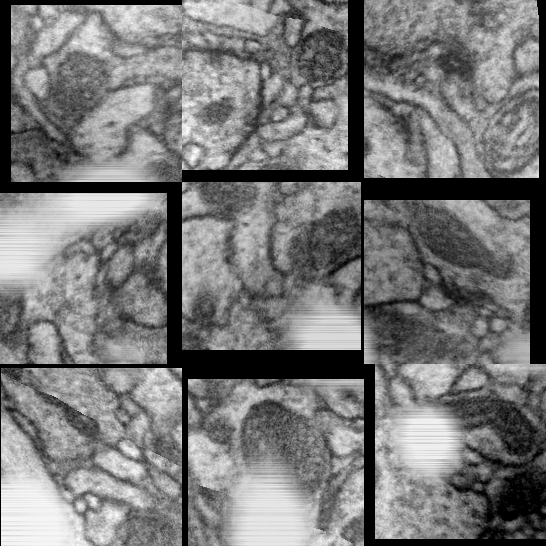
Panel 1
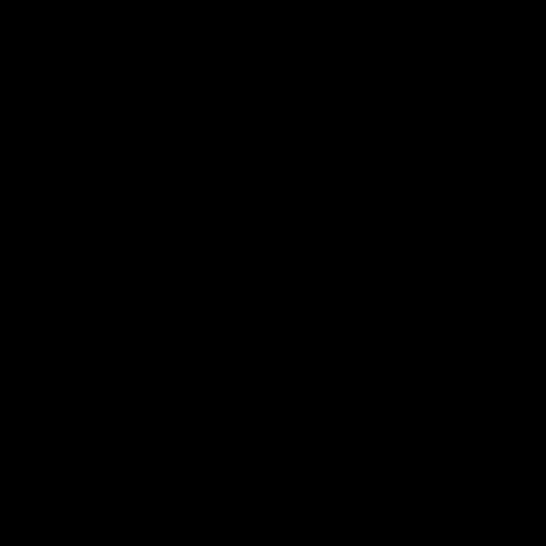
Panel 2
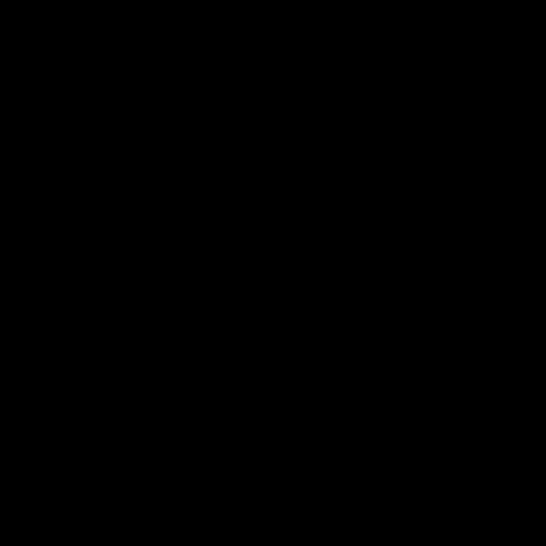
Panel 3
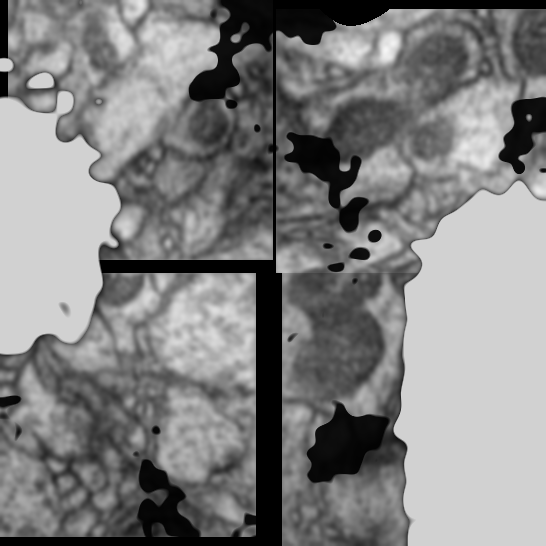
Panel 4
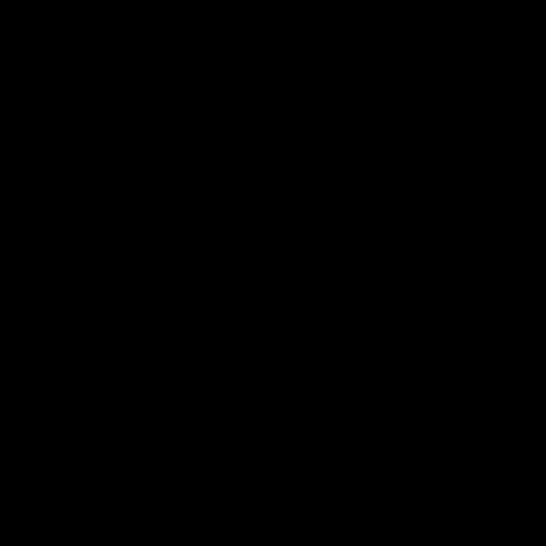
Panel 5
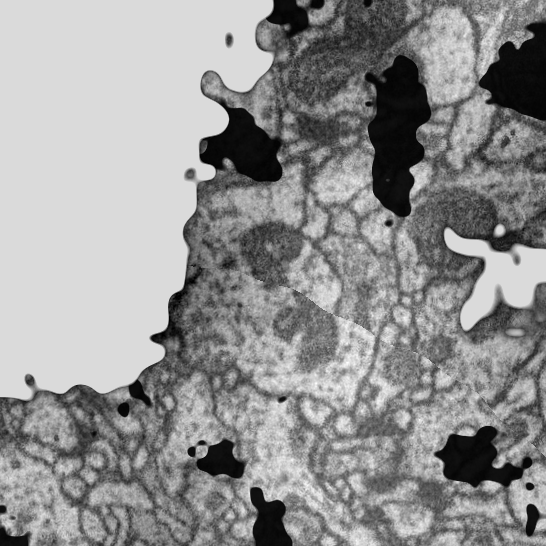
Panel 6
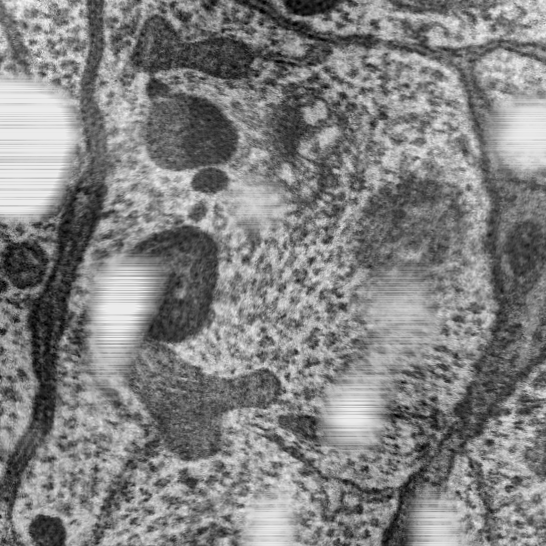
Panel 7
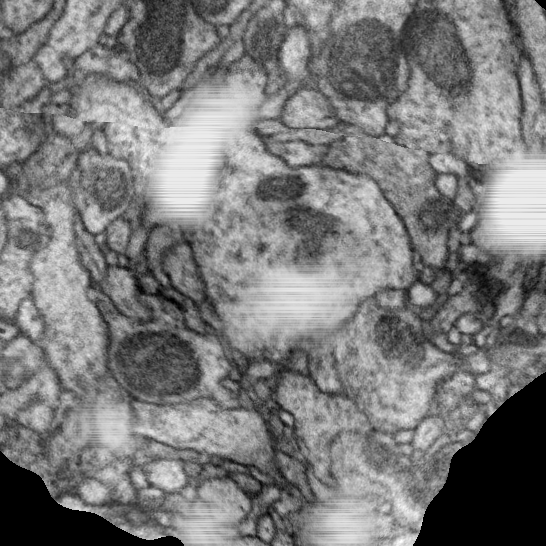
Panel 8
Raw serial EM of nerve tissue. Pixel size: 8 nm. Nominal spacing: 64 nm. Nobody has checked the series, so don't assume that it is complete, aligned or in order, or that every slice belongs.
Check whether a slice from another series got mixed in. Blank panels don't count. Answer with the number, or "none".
7

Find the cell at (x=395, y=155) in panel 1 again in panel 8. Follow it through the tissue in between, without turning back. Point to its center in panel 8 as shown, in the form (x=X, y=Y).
(x=316, y=420)

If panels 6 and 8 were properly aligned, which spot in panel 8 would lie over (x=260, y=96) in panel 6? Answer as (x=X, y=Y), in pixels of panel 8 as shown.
(x=130, y=114)

